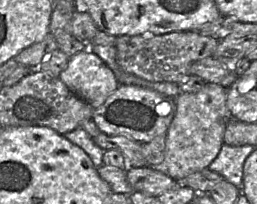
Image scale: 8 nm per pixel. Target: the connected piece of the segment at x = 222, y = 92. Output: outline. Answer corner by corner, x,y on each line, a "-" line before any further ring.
210,82
196,92
181,92
176,98
176,105
174,118
166,134
165,158
161,166
155,169
178,181
207,168
217,157
224,143
230,113
227,108
227,88

